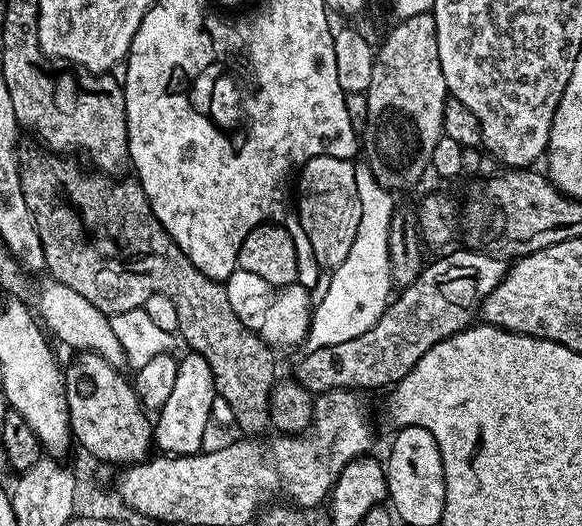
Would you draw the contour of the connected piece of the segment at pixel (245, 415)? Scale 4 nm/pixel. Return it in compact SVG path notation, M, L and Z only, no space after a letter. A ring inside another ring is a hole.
M33 149L19 157L23 199L31 207L35 227L39 231L39 243L43 243L45 269L54 281L71 287L71 291L83 295L100 313L119 314L144 306L149 296L162 293L175 305L178 327L176 332L189 344L188 348L203 362L216 389L216 396L229 404L237 425L245 435L261 435L269 422L269 393L273 389L274 350L239 321L227 299L224 284L203 275L183 255L183 251L167 235L167 231L155 219L147 195L136 180L110 179L97 171L84 173L72 165L72 160L52 151Z

